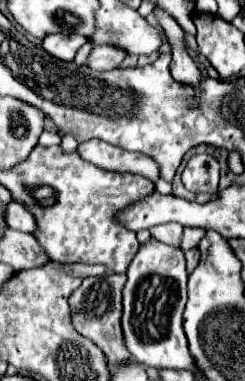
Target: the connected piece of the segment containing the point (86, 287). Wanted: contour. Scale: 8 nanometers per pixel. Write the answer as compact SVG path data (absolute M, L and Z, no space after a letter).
M104 273L100 277L88 277L82 281L82 285L72 293L70 307L72 307L72 321L80 335L94 341L104 355L108 357L108 363L124 363L130 359L130 353L124 347L120 317L122 317L122 287L124 287L126 275L118 273Z

